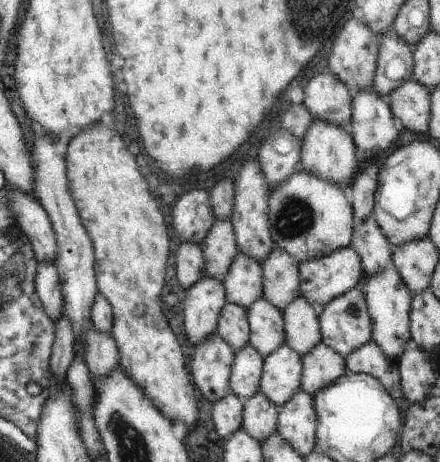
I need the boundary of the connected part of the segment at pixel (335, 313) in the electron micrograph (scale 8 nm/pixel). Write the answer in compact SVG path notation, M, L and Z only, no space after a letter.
M361 287L353 288L346 294L331 300L323 309L318 311L321 342L344 358L373 339L372 319L368 314L368 307L363 295Z

